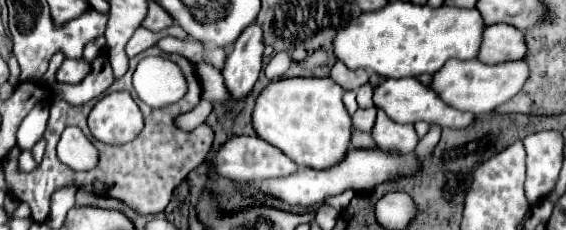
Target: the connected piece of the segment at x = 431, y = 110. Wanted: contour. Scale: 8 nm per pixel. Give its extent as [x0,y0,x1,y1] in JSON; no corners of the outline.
[373,77,479,129]

